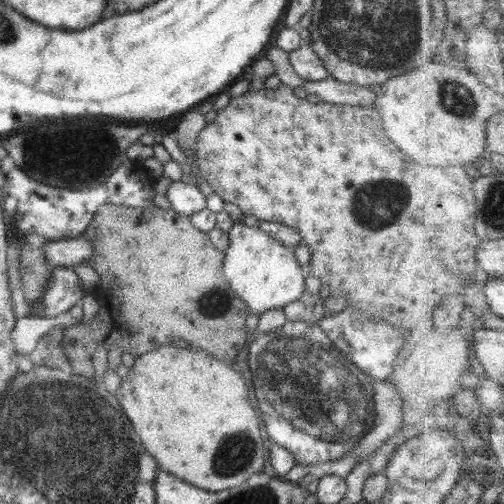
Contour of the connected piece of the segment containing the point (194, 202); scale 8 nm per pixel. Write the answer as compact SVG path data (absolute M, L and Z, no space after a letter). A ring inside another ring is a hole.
M171 181L164 192L170 209L178 214L190 217L206 208L206 198L197 186L182 181Z

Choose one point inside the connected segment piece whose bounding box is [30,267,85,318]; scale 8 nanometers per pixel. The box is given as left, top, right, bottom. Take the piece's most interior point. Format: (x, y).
(62, 290)

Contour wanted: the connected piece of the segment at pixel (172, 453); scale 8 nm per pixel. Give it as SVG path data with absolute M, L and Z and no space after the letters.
M194 343L193 348L195 350L159 346L157 350L139 356L113 393L131 420L143 450L155 460L159 470L171 472L175 478L200 490L218 492L237 486L262 470L263 440L241 375L205 354L210 346Z

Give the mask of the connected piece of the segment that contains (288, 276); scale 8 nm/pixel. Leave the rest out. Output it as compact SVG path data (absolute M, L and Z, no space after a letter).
M241 222L234 224L227 231L229 244L223 255L223 279L248 308L248 314L260 315L266 310L283 309L285 305L295 302L304 292L305 270L297 263L292 250L283 247L269 235L259 231L255 226L246 226Z

